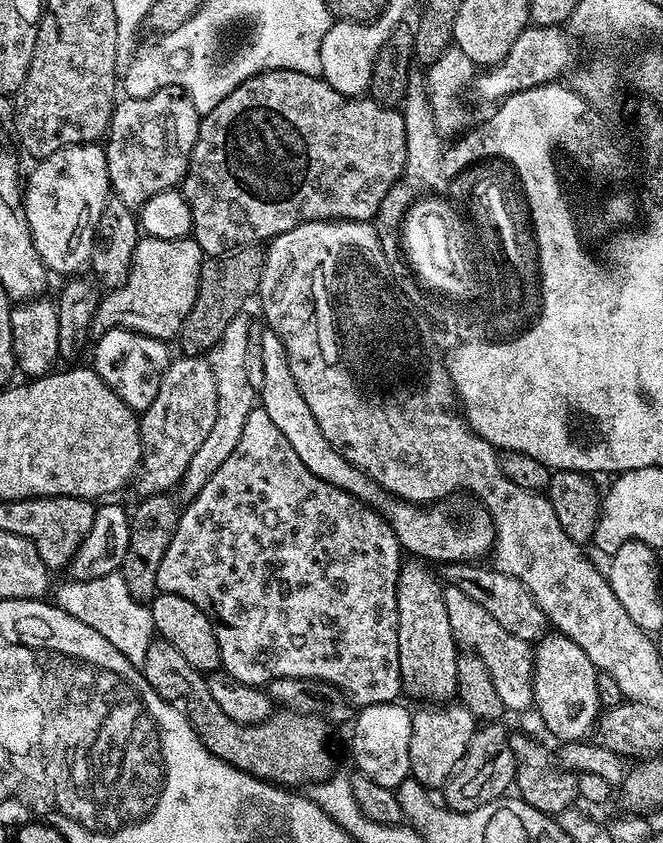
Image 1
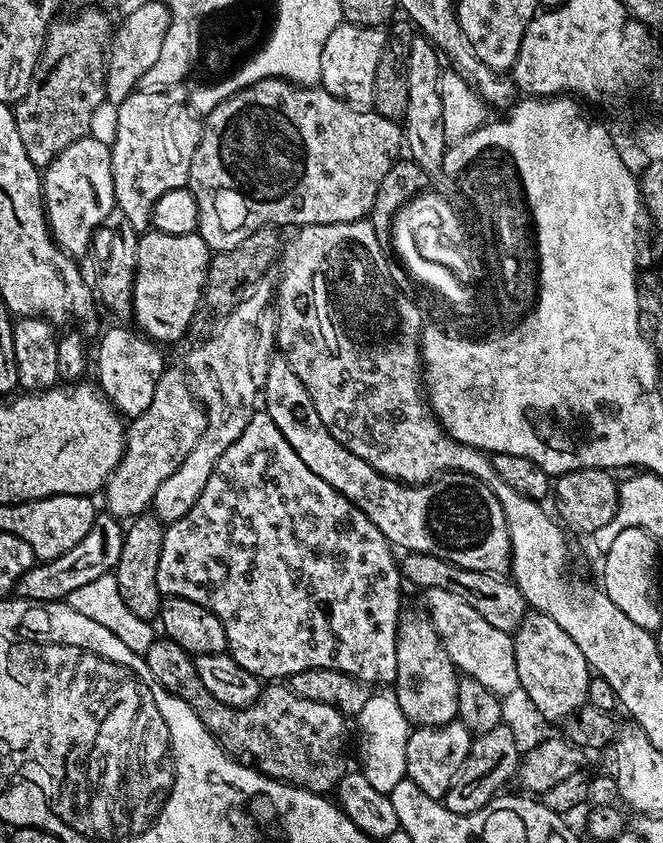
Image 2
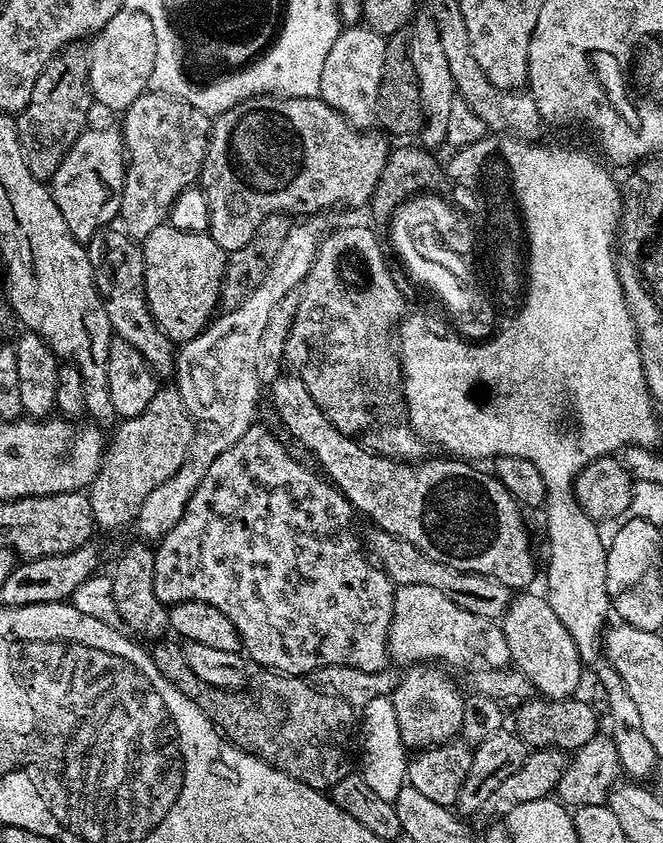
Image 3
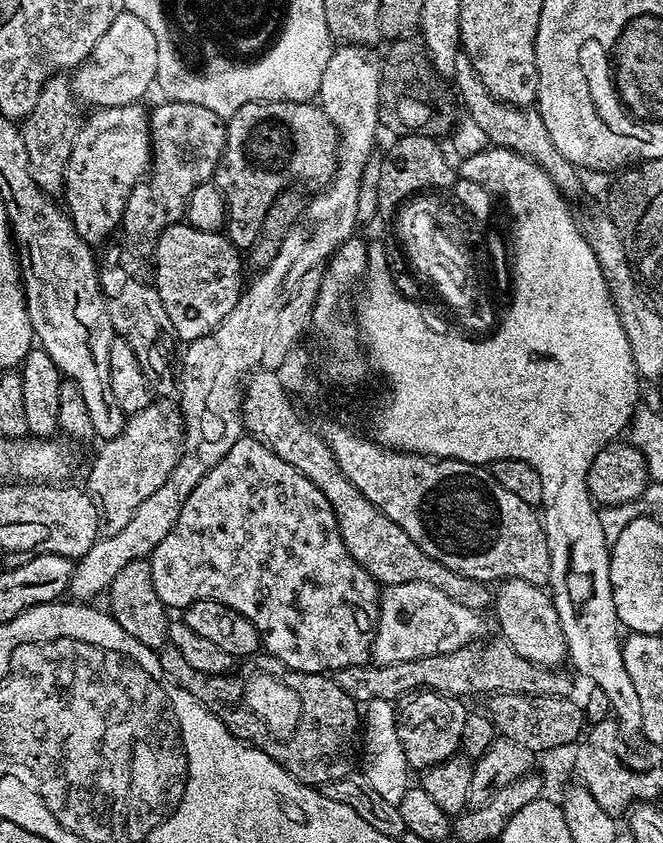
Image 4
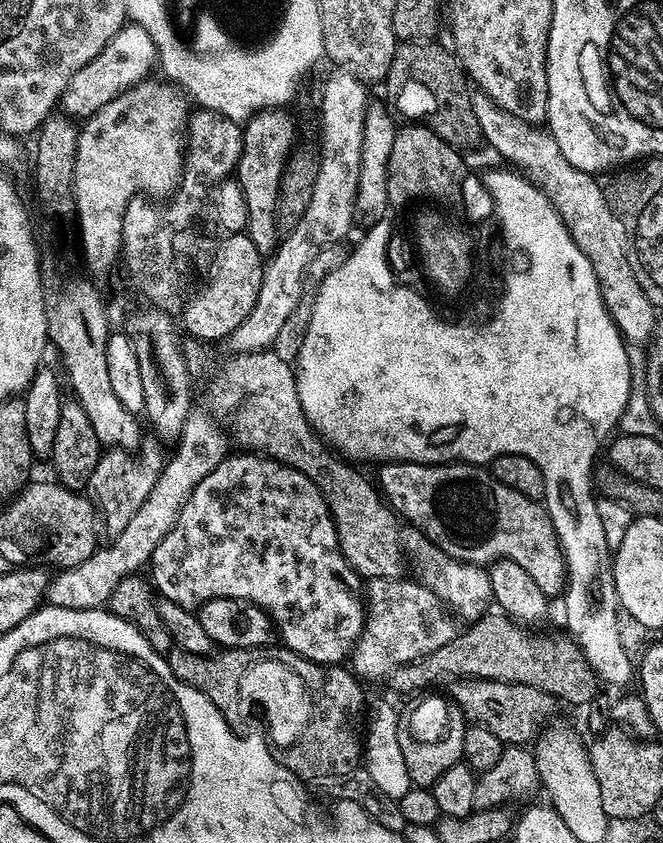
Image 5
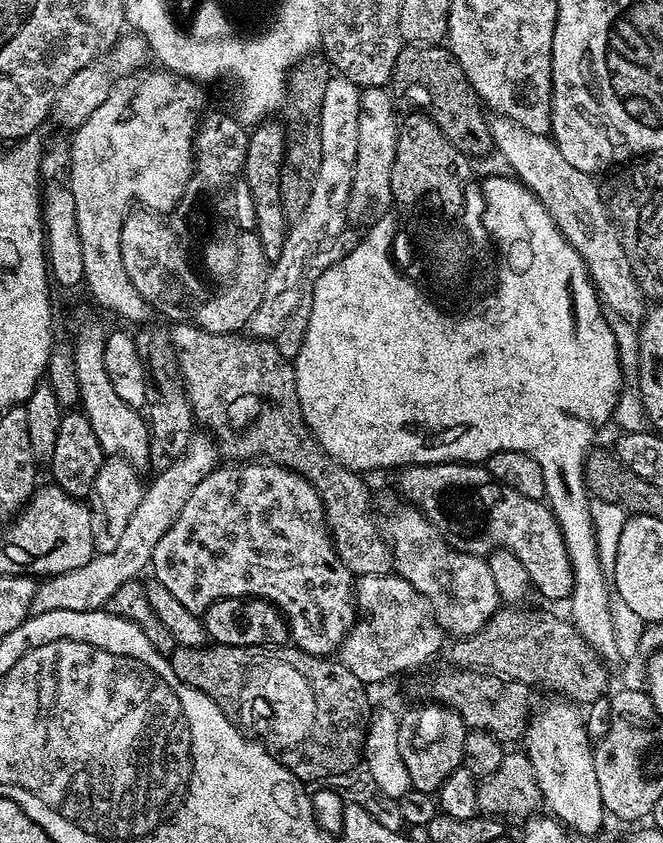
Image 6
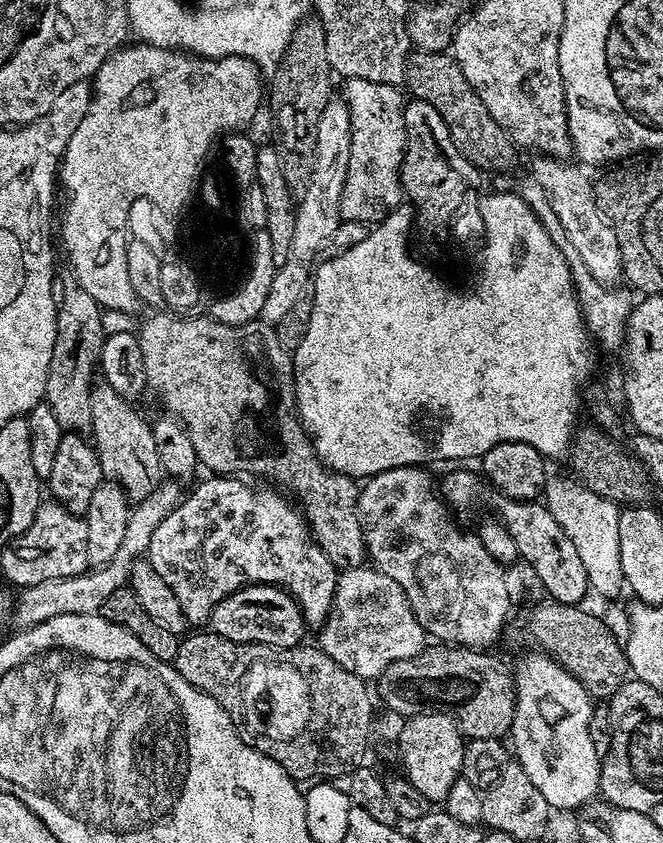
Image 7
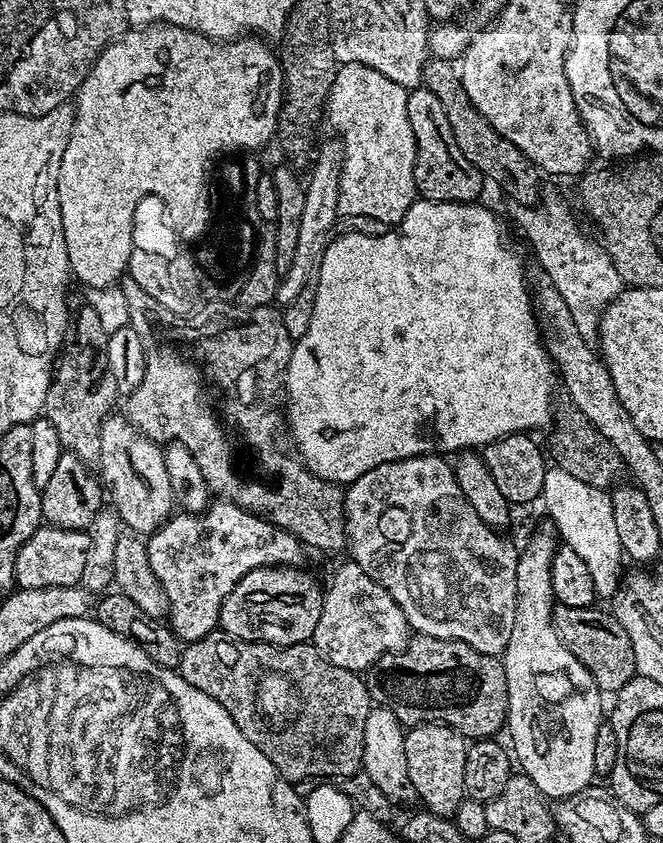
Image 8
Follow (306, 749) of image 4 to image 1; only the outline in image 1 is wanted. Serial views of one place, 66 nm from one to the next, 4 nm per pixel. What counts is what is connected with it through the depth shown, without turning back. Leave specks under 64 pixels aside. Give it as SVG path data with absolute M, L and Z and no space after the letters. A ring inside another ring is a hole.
M155 638L146 649L142 665L146 682L163 700L175 704L196 729L200 741L222 762L242 770L269 784L287 786L296 790L299 784L315 786L332 779L332 752L328 749L329 721L323 716L304 716L302 713L289 710L281 711L280 732L276 729L275 719L269 718L260 724L239 724L234 718L222 714L218 702L210 695L207 679L170 642Z

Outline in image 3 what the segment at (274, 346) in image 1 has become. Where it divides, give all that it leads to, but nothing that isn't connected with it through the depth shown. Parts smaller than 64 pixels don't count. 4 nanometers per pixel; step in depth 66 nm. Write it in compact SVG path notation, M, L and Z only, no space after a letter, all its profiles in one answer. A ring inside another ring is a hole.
M281 374L281 375L277 376L275 380L271 381L270 388L272 388L272 404L274 407L276 407L276 412L278 415L280 415L280 420L282 423L284 423L284 426L288 430L289 434L292 435L293 438L296 439L297 442L300 443L301 446L304 447L305 450L308 451L310 455L316 456L317 462L320 463L322 467L324 467L324 469L322 469L323 475L325 477L327 477L327 479L329 481L331 481L331 483L333 485L335 485L335 487L340 489L340 493L343 494L345 496L345 498L347 498L348 501L351 502L353 509L357 513L362 512L362 513L366 514L374 522L372 524L377 529L384 530L384 531L404 540L404 541L410 542L411 544L413 544L413 546L418 547L424 555L426 555L432 559L436 559L438 562L448 563L450 566L456 567L460 571L473 572L474 574L480 574L480 575L488 575L490 578L496 579L498 582L505 584L505 586L510 588L511 590L524 590L524 589L527 589L529 587L529 585L531 585L528 583L530 583L531 580L534 579L536 576L536 560L534 557L532 557L532 540L530 537L528 537L527 526L524 525L523 514L525 515L525 513L522 511L521 505L517 504L516 500L506 490L506 486L502 486L502 482L498 482L496 480L495 476L492 475L491 471L484 469L484 472L483 472L483 470L480 469L483 467L477 466L475 463L469 462L463 458L444 458L444 459L448 459L448 460L428 460L429 458L424 458L424 459L421 459L419 462L409 462L406 460L391 460L391 458L389 458L388 456L380 456L377 452L371 452L370 449L364 448L363 446L361 446L360 441L353 440L352 437L339 432L338 429L335 426L333 426L331 422L328 421L324 411L322 411L321 408L318 407L317 404L314 402L314 398L310 398L310 394L306 390L306 382L302 382L302 378L300 376L295 375L295 374L289 374L289 376L287 376L287 374ZM492 519L496 519L496 529L494 529L493 532L492 532ZM491 532L492 532L492 537L490 537L489 540L486 541L484 544L484 536L490 535Z

